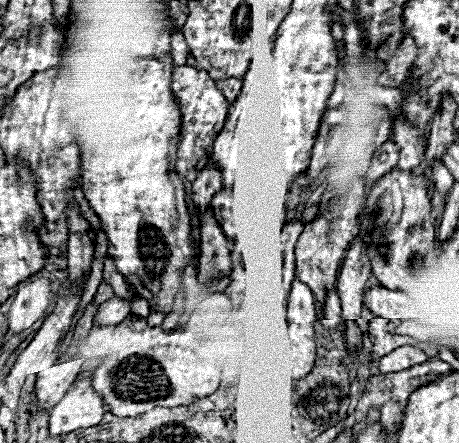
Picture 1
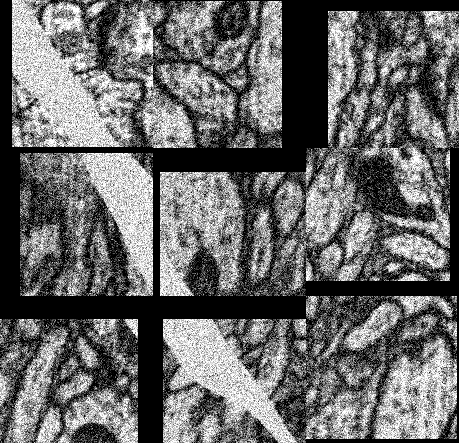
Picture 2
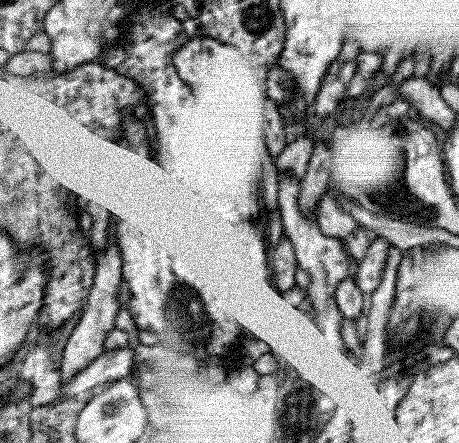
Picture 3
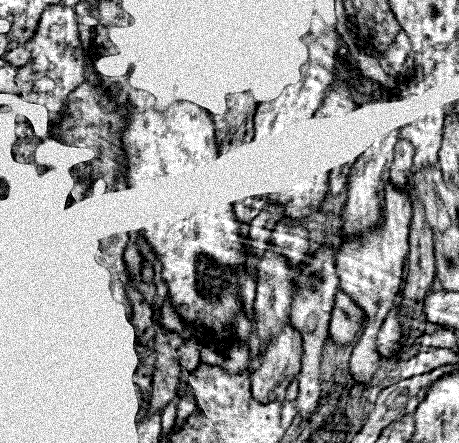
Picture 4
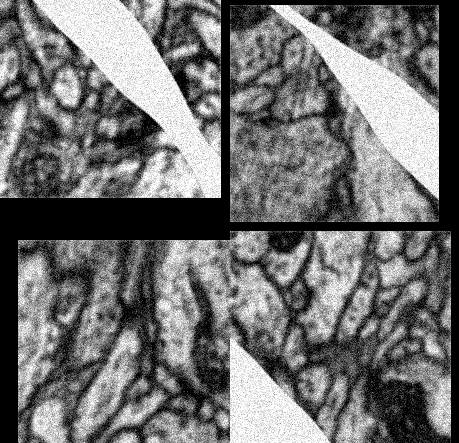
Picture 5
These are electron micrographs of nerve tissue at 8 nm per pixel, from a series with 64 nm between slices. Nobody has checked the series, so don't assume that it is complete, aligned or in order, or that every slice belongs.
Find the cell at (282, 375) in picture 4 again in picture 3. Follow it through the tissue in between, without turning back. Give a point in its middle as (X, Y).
(285, 266)

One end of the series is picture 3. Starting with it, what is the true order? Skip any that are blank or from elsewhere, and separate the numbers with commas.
3, 5, 2, 1, 4

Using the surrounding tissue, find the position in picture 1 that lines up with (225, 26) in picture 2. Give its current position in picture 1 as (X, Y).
(237, 31)

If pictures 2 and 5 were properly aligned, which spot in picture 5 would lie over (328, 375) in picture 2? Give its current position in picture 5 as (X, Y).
(81, 162)

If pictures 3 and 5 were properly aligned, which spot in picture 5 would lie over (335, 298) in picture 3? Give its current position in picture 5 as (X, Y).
(57, 94)

